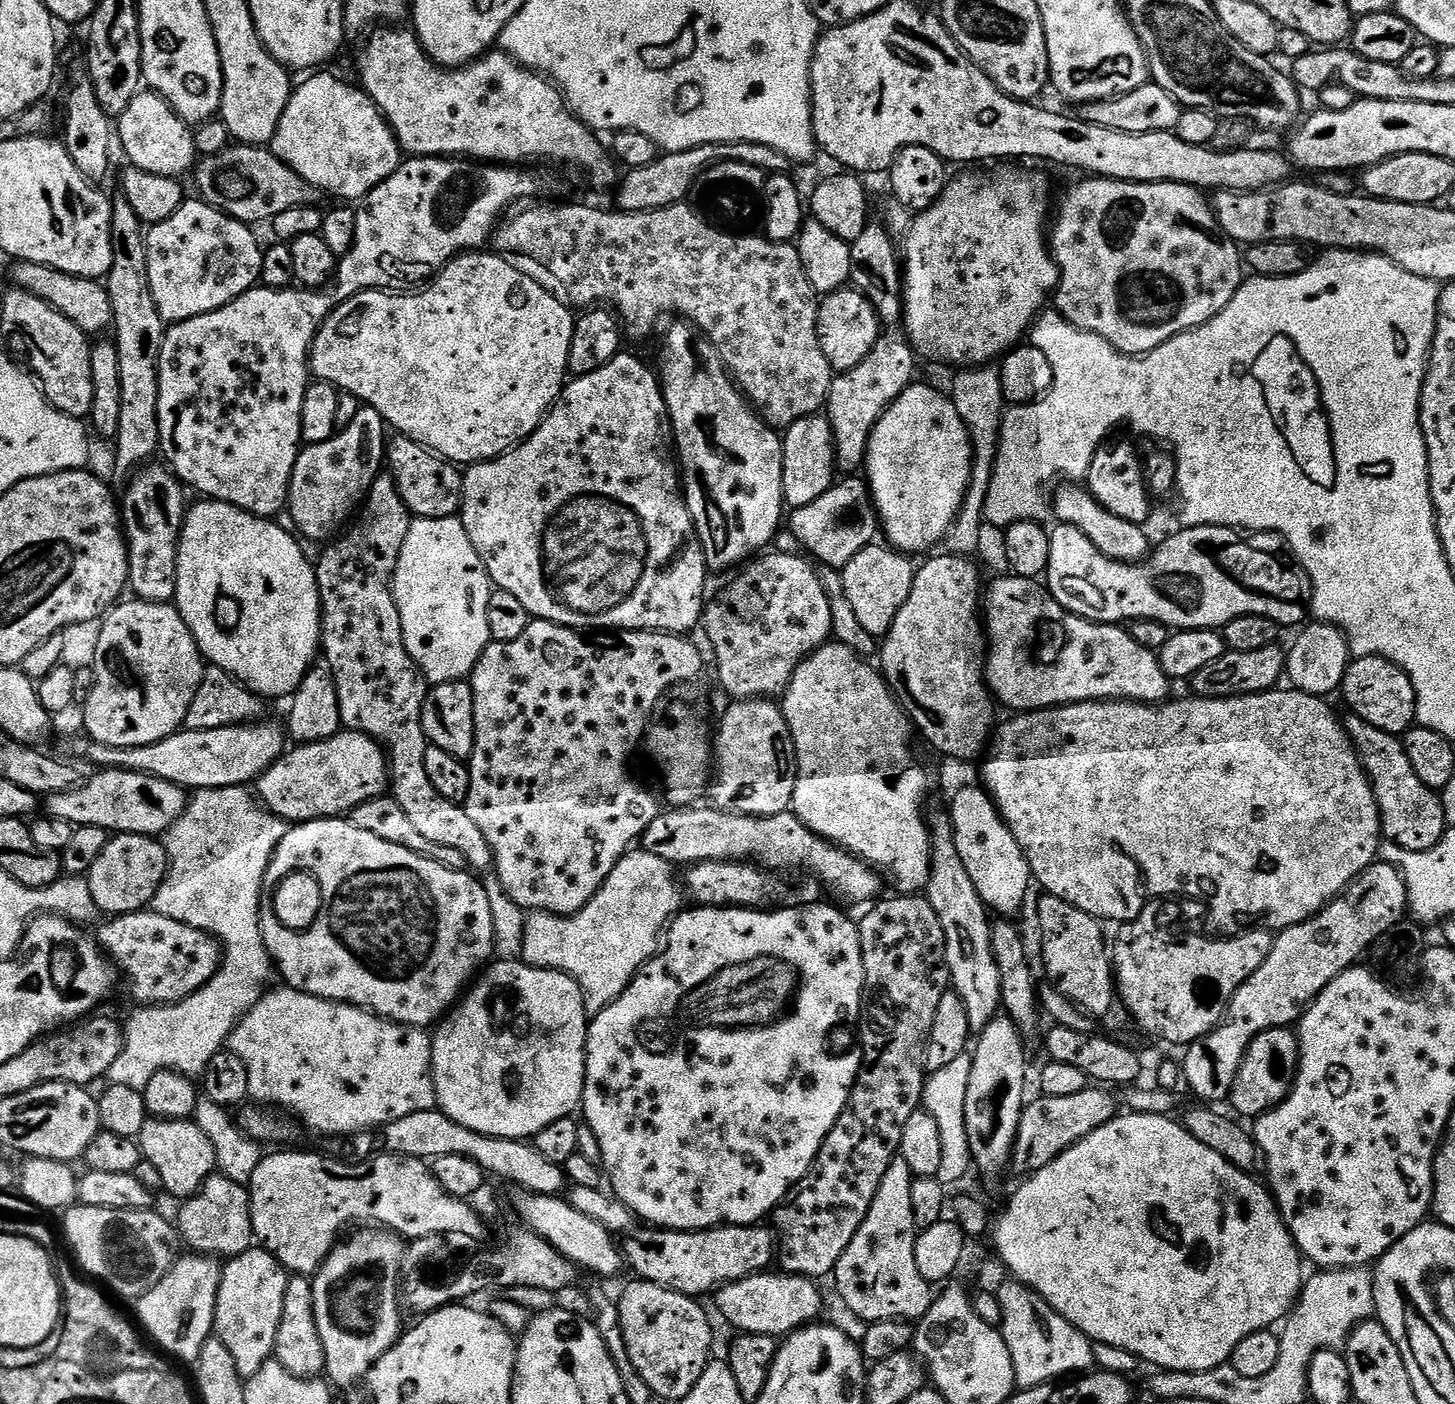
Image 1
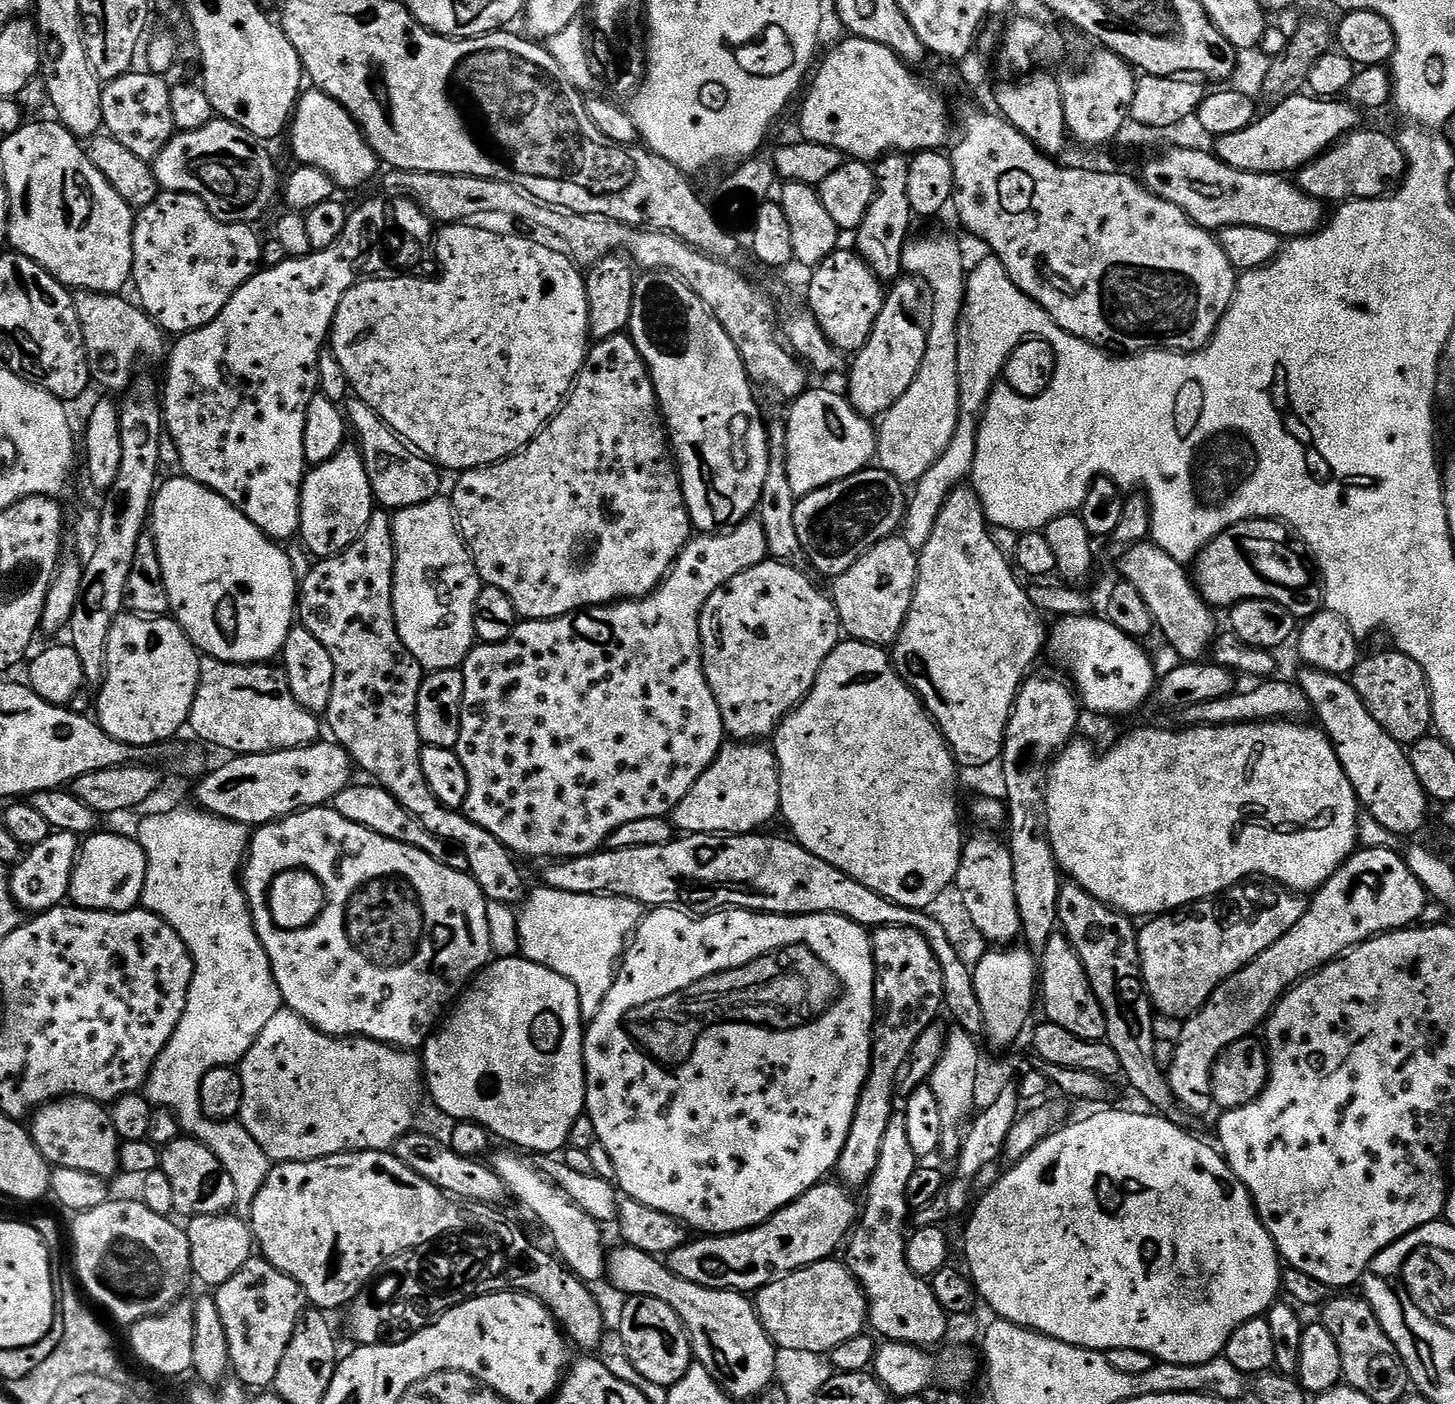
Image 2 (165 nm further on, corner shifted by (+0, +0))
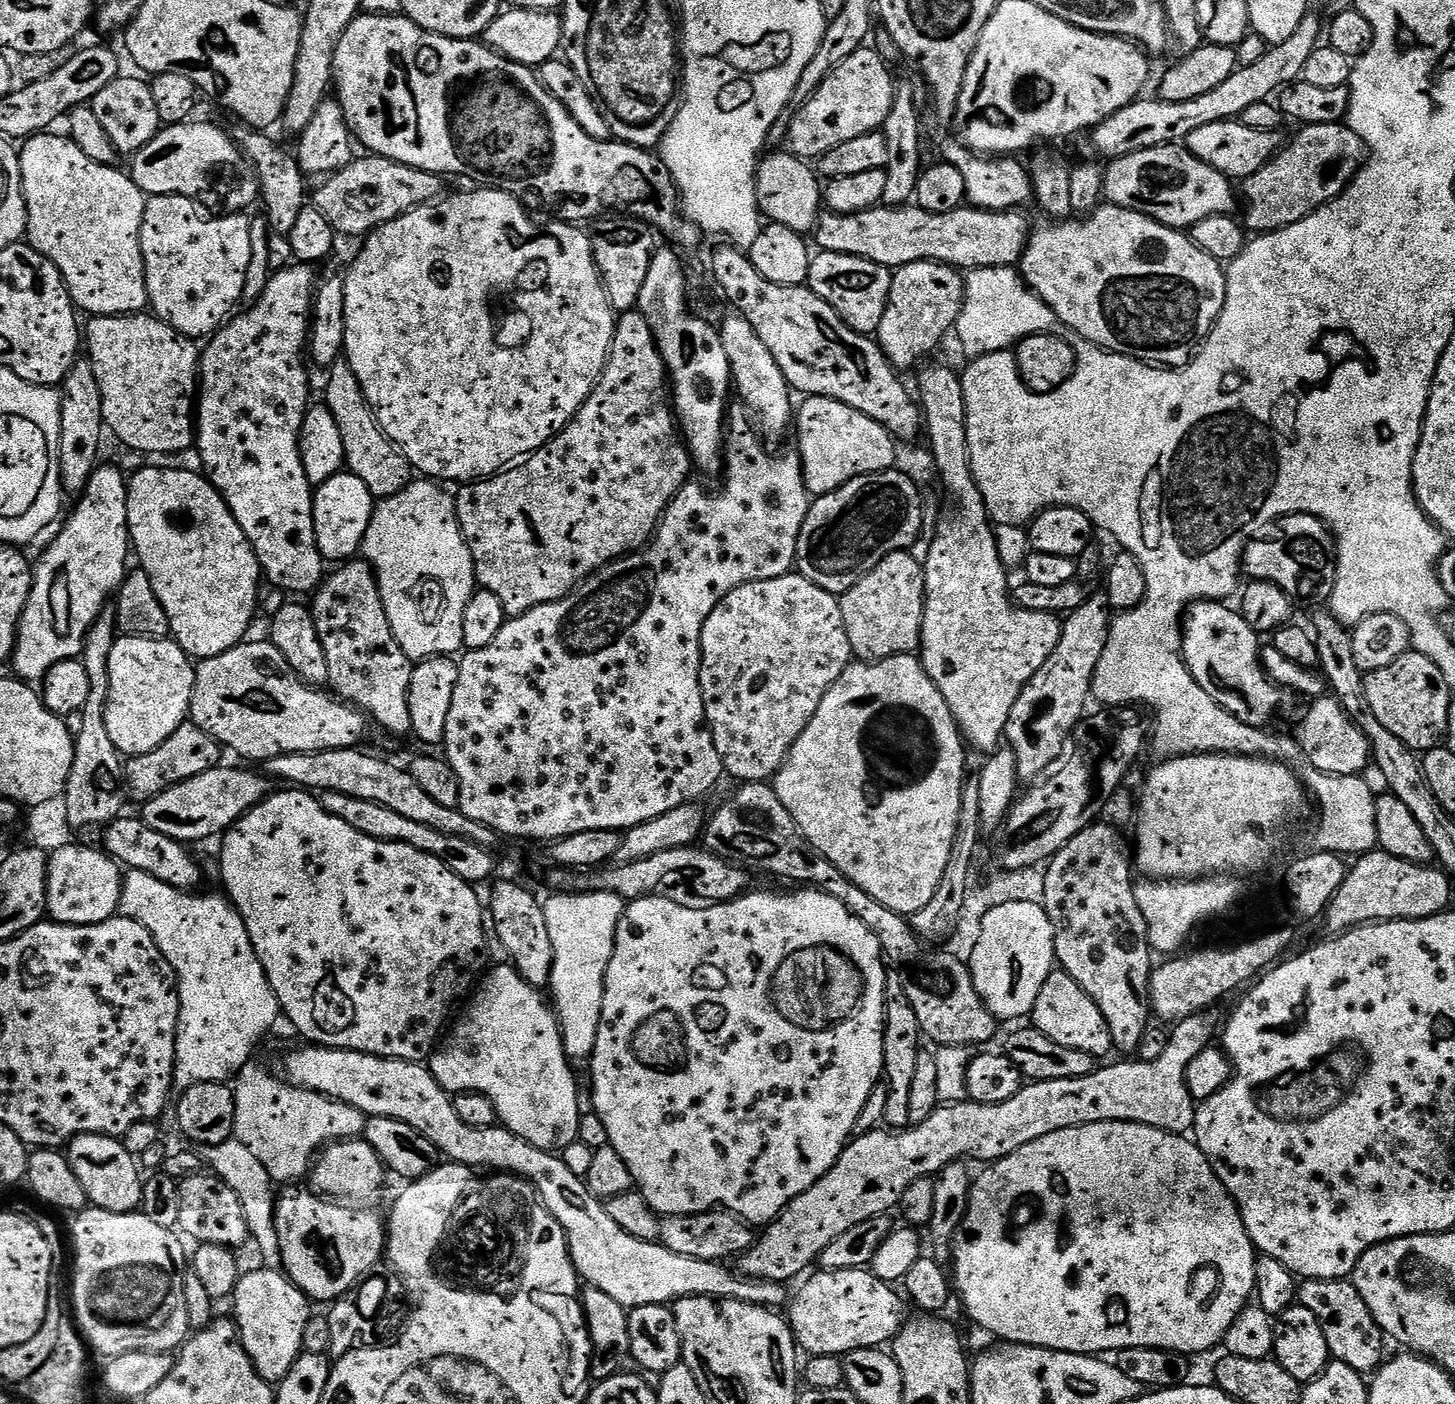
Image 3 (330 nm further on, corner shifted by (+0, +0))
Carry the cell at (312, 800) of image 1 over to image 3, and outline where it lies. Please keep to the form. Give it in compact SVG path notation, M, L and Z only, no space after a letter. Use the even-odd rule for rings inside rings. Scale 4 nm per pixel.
M248 766L240 767L244 768L211 768L206 770L206 774L198 774L198 778L170 786L170 790L143 805L142 819L148 823L150 830L158 830L158 834L166 834L166 838L181 842L208 840L216 835L219 837L270 792L267 775L259 771L251 772Z

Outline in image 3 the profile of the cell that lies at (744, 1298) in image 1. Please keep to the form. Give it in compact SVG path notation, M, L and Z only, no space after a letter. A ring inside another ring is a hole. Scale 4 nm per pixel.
M868 1268L833 1272L816 1270L808 1278L791 1297L786 1308L786 1319L797 1345L803 1351L805 1348L809 1357L843 1358L854 1350L879 1348L895 1340L906 1323L905 1301L901 1293L896 1293L893 1285L879 1280Z

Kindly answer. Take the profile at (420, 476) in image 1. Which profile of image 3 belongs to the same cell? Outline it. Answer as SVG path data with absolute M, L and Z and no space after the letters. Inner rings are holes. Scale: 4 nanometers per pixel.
M337 362L327 369L328 385L324 388L323 403L334 414L334 422L338 422L338 430L342 430L342 446L344 447L344 463L347 471L356 475L377 501L390 498L412 483L414 469L404 457L403 451L389 440L387 434L380 429L376 417L366 402L366 394L358 382L358 374L347 362Z

